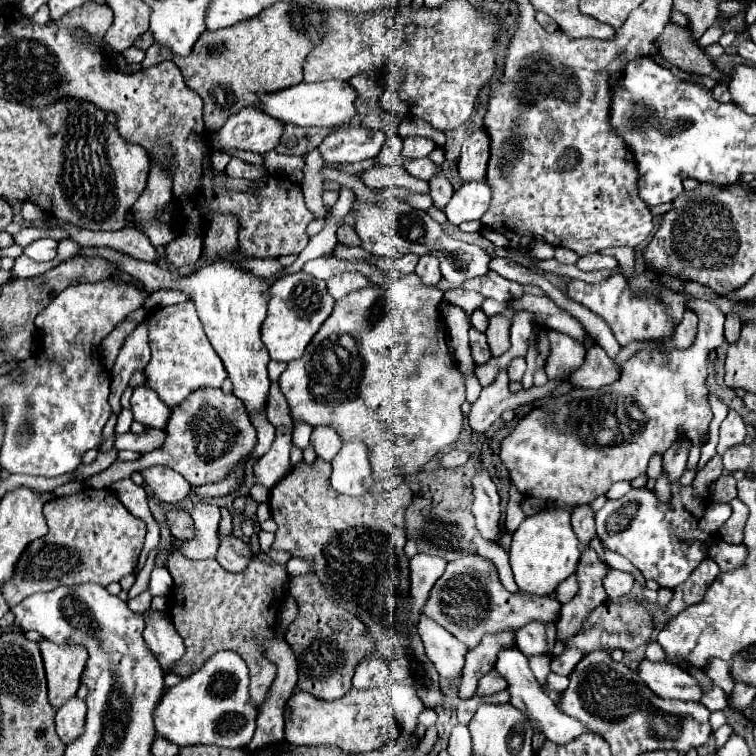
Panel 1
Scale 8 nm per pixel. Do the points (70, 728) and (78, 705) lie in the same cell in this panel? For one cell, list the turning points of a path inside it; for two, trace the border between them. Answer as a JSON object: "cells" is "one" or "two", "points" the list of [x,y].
{"cells":"one","points":[[67,724]]}

